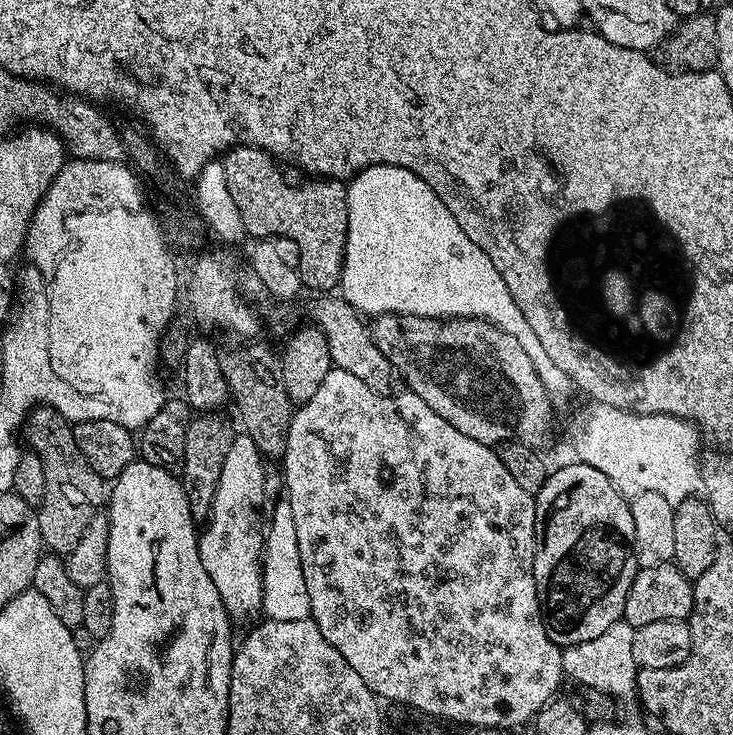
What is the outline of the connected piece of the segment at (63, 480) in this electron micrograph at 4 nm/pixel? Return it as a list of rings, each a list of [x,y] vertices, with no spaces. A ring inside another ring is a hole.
[[[41,406],[28,413],[22,429],[23,439],[40,455],[44,463],[44,501],[38,504],[36,517],[43,547],[52,554],[67,554],[78,546],[90,518],[106,504],[106,482],[86,462],[74,442],[70,422],[58,410]]]

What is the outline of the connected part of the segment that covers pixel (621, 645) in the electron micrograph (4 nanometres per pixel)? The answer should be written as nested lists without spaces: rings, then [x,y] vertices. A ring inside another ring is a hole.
[[[622,618],[617,624],[610,626],[610,630],[598,634],[598,638],[590,638],[590,642],[578,642],[578,646],[563,649],[560,657],[565,677],[569,681],[577,680],[585,689],[597,688],[612,696],[617,702],[635,701],[638,696],[636,690],[638,665],[634,658],[635,633],[636,629]]]

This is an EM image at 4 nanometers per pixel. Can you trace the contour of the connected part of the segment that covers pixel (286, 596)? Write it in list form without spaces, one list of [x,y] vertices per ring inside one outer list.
[[[286,498],[272,508],[270,523],[264,537],[262,557],[262,612],[269,620],[294,622],[307,620],[312,615],[310,594],[306,594],[306,578],[302,578],[302,558],[298,558],[298,534],[294,534],[294,518],[290,518],[290,502]]]

